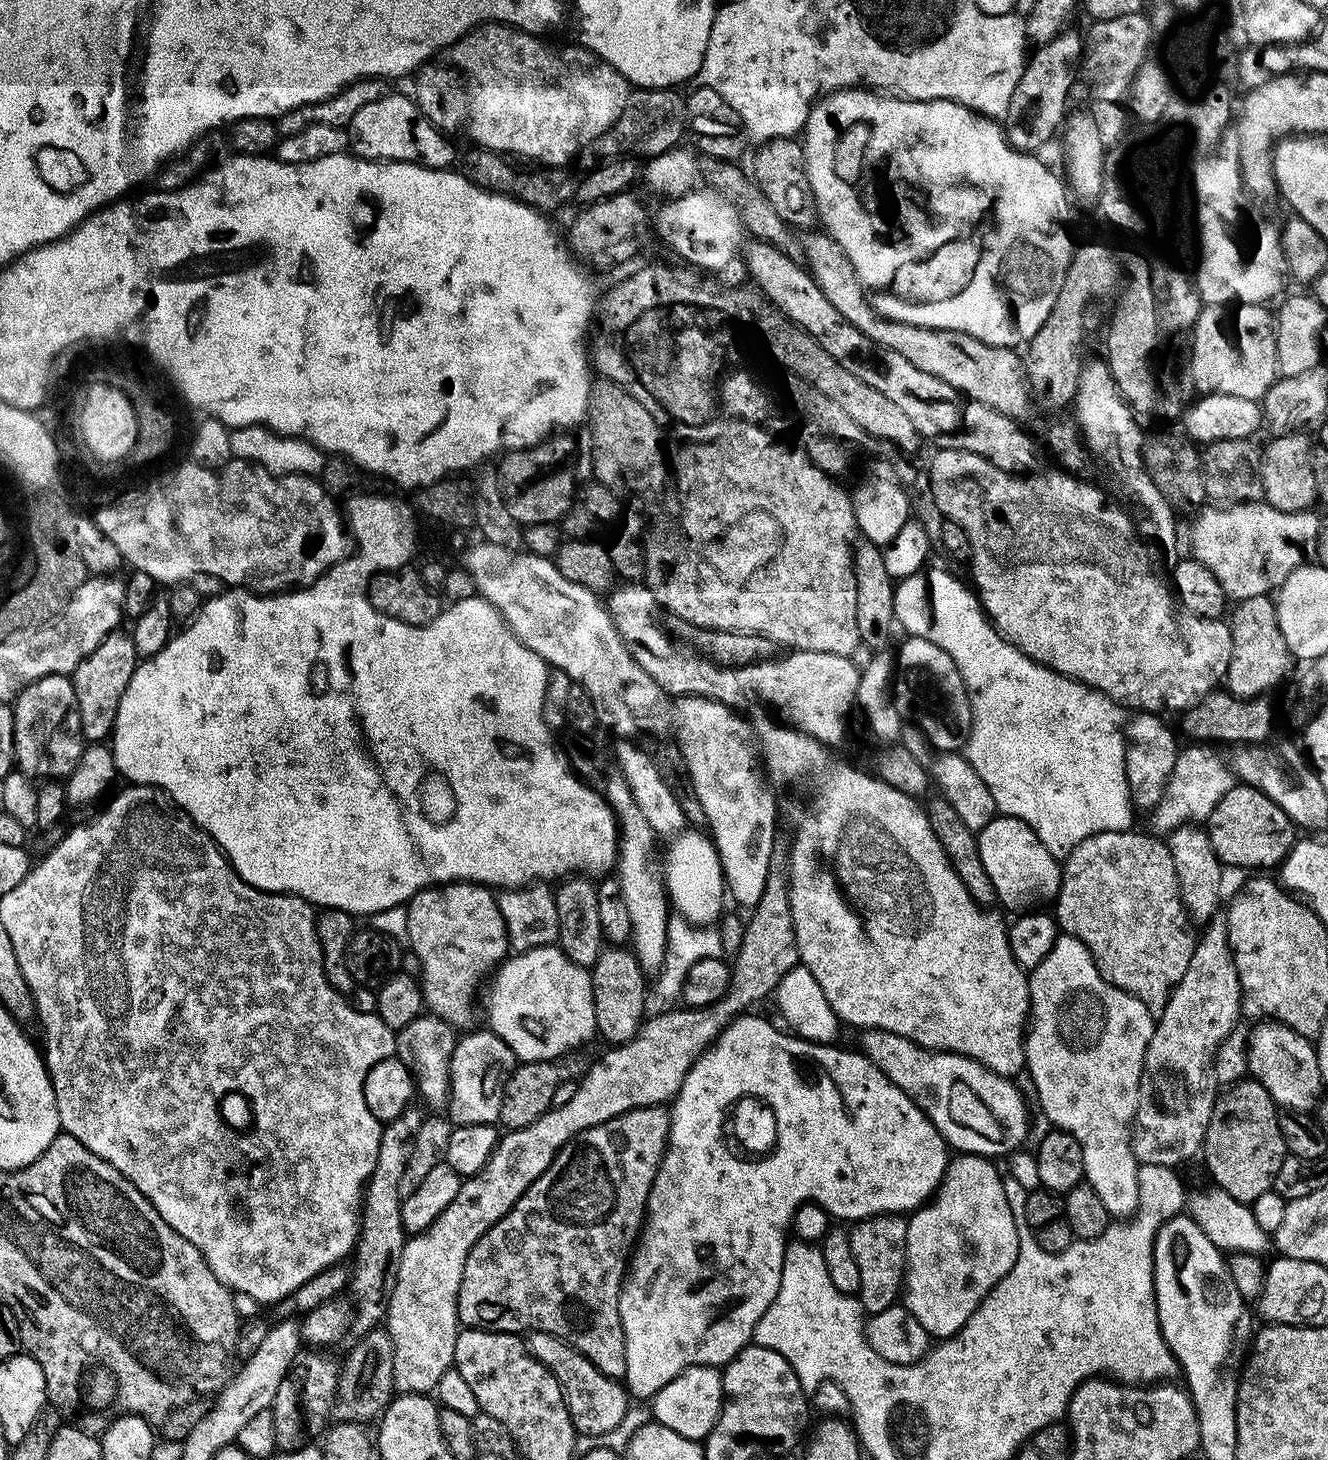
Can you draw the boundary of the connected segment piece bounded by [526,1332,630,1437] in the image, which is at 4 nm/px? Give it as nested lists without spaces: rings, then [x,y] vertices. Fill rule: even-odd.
[[[529,1332],[526,1343],[532,1357],[542,1362],[554,1378],[558,1378],[572,1424],[581,1437],[604,1436],[627,1418],[630,1397],[627,1387],[617,1377],[602,1374],[602,1370],[598,1370],[598,1366],[594,1366],[579,1350],[554,1334]]]

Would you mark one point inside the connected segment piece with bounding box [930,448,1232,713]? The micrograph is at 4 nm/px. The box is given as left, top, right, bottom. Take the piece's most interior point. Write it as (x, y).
(1061, 573)

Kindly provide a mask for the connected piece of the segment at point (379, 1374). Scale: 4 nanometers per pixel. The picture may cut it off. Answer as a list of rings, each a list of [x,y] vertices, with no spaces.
[[[383,1327],[371,1328],[365,1336],[355,1341],[356,1345],[348,1352],[344,1364],[339,1365],[336,1377],[336,1397],[332,1407],[332,1420],[336,1422],[354,1422],[355,1424],[367,1425],[368,1420],[375,1421],[388,1407],[394,1395],[394,1346],[392,1339],[388,1337]]]

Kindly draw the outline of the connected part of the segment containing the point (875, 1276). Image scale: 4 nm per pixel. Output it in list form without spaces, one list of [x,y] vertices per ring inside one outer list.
[[[900,1214],[870,1216],[851,1225],[848,1232],[850,1250],[854,1250],[854,1262],[858,1262],[858,1275],[862,1277],[858,1301],[865,1313],[881,1312],[901,1299],[907,1229],[907,1219]]]

